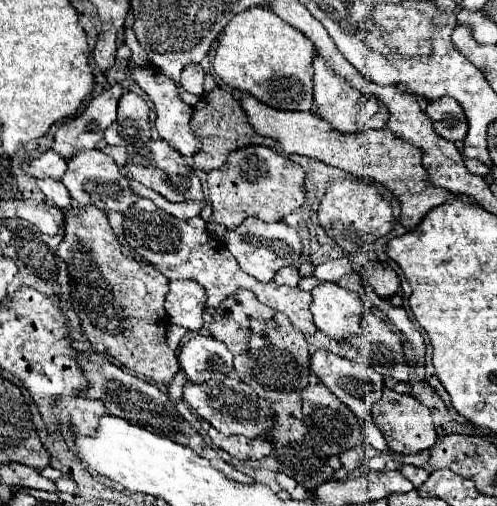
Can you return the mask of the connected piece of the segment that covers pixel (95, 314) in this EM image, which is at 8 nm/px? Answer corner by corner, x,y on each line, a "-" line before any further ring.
97,207
67,209
59,257
67,263
73,309
91,345
99,353
117,359
125,369
169,385
179,371
179,361
165,341
169,319
163,303
169,281
155,267
137,263
121,253
107,215

